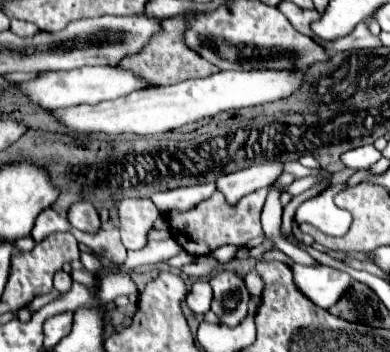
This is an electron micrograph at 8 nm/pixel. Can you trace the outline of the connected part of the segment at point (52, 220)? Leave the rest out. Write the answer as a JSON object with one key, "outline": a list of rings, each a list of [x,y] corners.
{"outline":[[[48,208],[48,210],[44,210],[44,212],[36,218],[36,224],[34,224],[30,236],[32,236],[36,242],[40,242],[40,240],[44,240],[48,234],[52,234],[52,232],[74,232],[74,234],[76,234],[76,230],[74,230],[72,226],[68,226],[68,220],[66,220],[64,216],[60,216],[60,214],[54,212],[52,208]]]}

